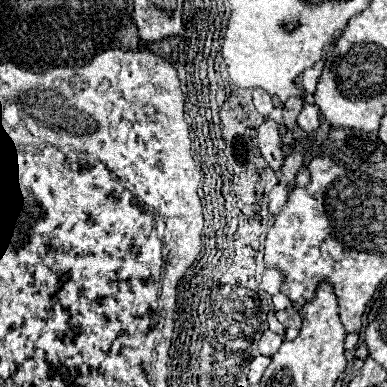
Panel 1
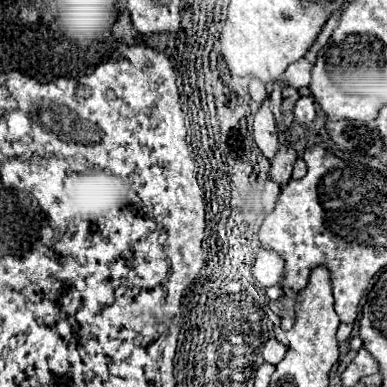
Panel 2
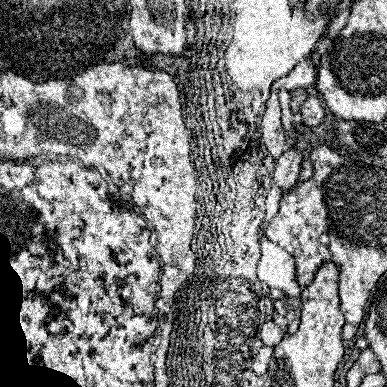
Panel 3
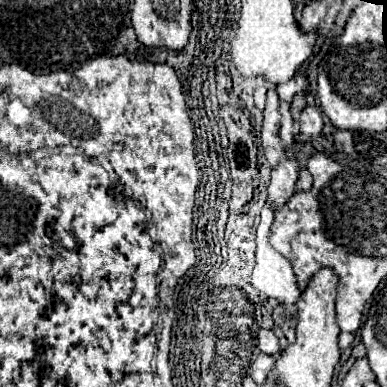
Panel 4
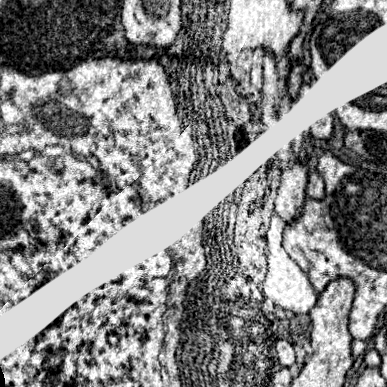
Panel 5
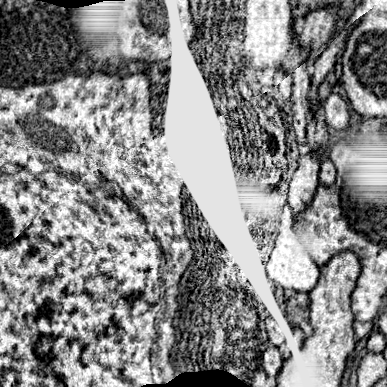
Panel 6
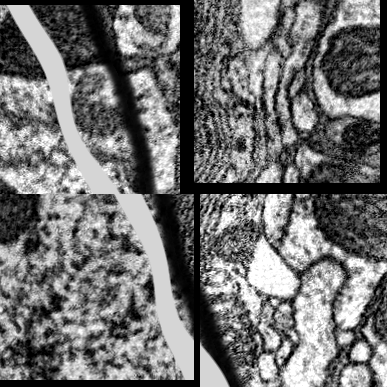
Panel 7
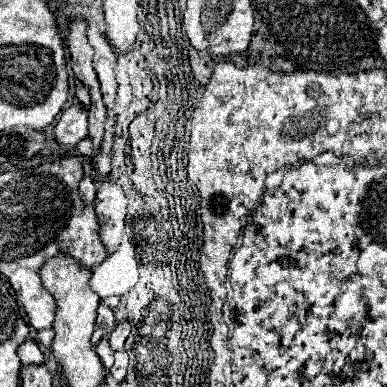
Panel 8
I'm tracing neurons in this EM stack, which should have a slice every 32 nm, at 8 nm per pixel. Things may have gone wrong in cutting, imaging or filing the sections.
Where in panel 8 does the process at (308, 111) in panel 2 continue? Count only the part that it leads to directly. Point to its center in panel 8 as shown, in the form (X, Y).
(72, 127)

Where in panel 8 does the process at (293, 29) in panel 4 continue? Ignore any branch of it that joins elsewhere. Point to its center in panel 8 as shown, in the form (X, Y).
(120, 12)

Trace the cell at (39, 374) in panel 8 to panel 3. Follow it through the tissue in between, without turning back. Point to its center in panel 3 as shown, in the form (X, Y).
(366, 364)

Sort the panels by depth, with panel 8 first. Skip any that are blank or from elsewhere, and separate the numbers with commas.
8, 7, 6, 5, 4, 3, 2, 1

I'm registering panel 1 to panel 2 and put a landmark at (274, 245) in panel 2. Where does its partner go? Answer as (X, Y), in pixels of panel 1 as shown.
(279, 254)

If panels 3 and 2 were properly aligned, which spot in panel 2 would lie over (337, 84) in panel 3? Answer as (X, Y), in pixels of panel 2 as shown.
(330, 84)

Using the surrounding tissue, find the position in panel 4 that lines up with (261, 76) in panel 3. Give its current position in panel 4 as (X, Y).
(263, 67)

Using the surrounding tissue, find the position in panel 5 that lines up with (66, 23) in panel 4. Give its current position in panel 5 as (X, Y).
(56, 23)

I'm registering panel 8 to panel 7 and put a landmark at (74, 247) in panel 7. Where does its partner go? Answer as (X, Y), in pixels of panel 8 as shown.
(318, 256)

